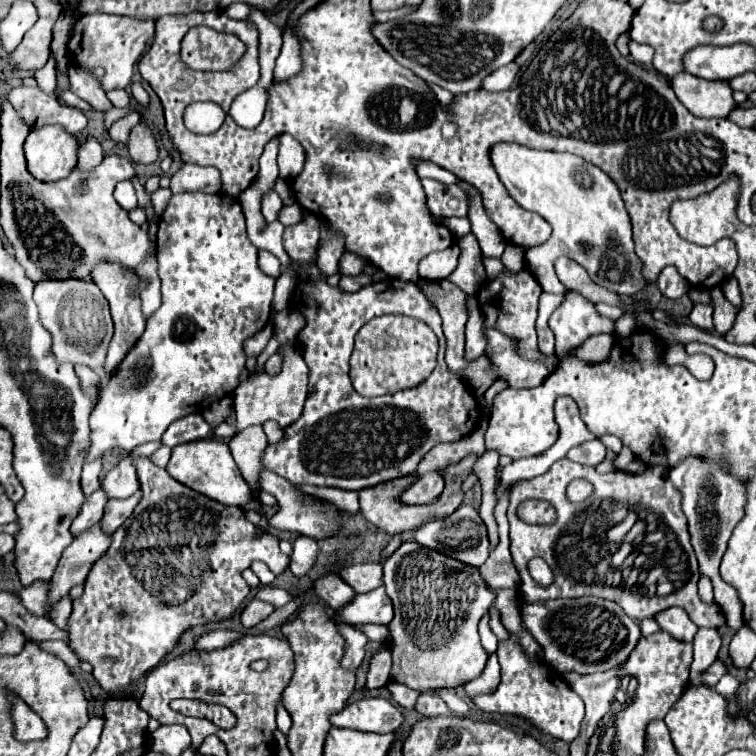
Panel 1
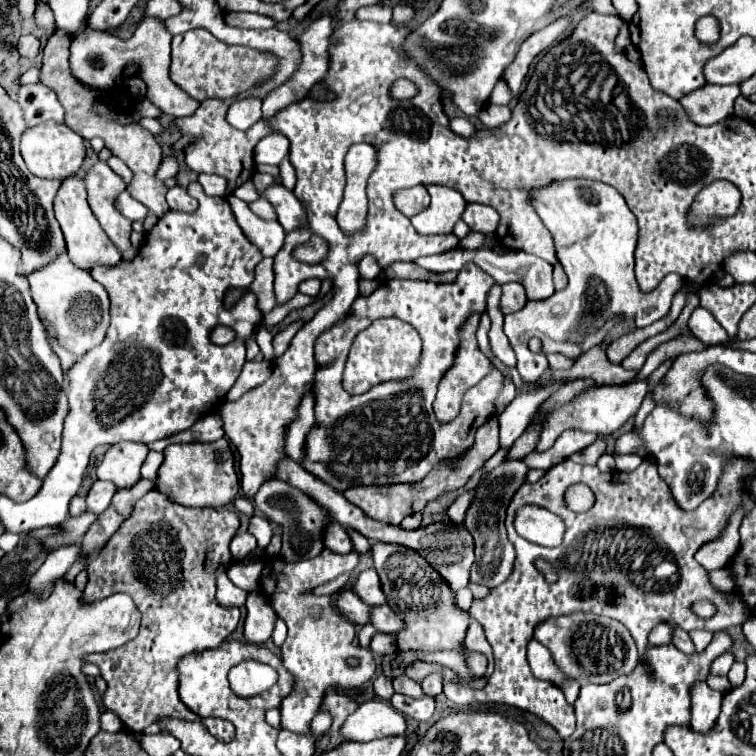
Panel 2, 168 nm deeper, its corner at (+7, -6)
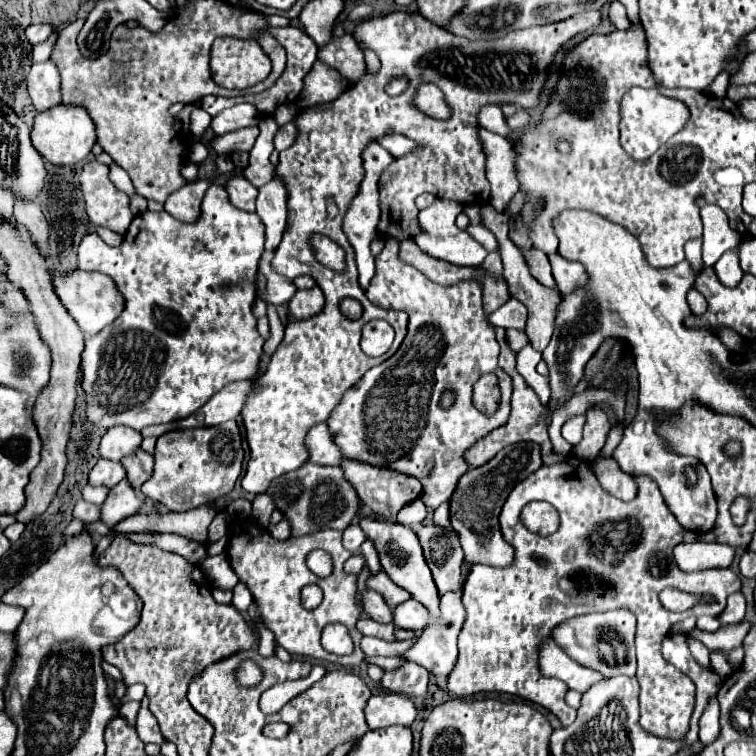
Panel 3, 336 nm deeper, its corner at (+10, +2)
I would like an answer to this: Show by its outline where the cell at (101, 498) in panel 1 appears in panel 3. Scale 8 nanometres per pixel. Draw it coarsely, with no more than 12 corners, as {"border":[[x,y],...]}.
{"border":[[99,458],[89,484],[113,488],[125,478],[121,462]]}

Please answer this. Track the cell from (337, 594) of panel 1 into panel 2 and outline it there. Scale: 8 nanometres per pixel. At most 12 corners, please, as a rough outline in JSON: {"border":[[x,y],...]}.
{"border":[[352,590],[336,596],[336,608],[354,624],[368,622],[370,606]]}

